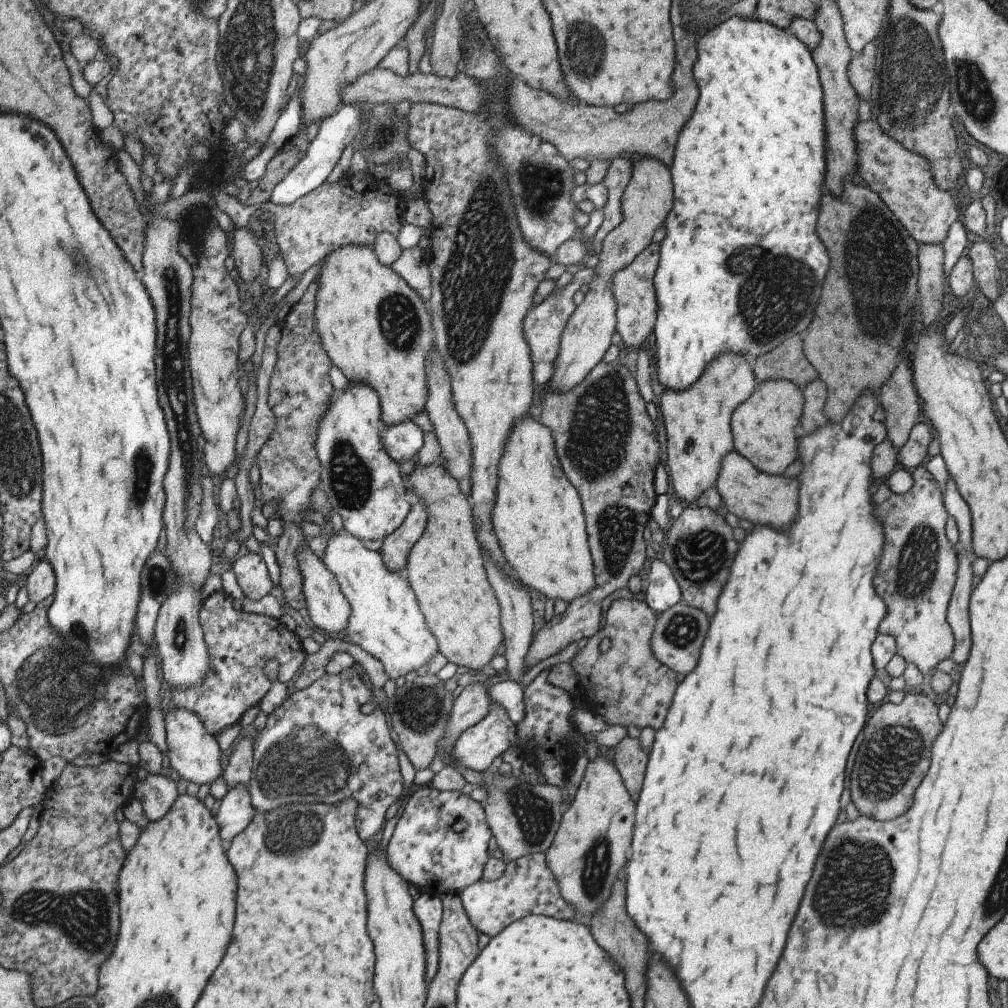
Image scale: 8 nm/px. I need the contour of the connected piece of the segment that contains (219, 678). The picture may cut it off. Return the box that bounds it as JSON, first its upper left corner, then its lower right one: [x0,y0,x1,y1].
[165,589,307,734]

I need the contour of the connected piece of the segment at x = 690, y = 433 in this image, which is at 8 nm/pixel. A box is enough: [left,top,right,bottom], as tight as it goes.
[658,351,756,505]

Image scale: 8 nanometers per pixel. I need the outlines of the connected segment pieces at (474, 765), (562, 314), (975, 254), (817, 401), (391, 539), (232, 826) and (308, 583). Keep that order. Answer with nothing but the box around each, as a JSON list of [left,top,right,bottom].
[[445,700,530,773],[522,267,594,386],[965,242,999,302],[801,378,827,433],[377,500,426,573],[216,784,255,842],[294,543,350,636]]

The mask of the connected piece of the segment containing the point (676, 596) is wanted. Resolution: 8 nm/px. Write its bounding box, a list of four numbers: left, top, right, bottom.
[642,557,681,613]

